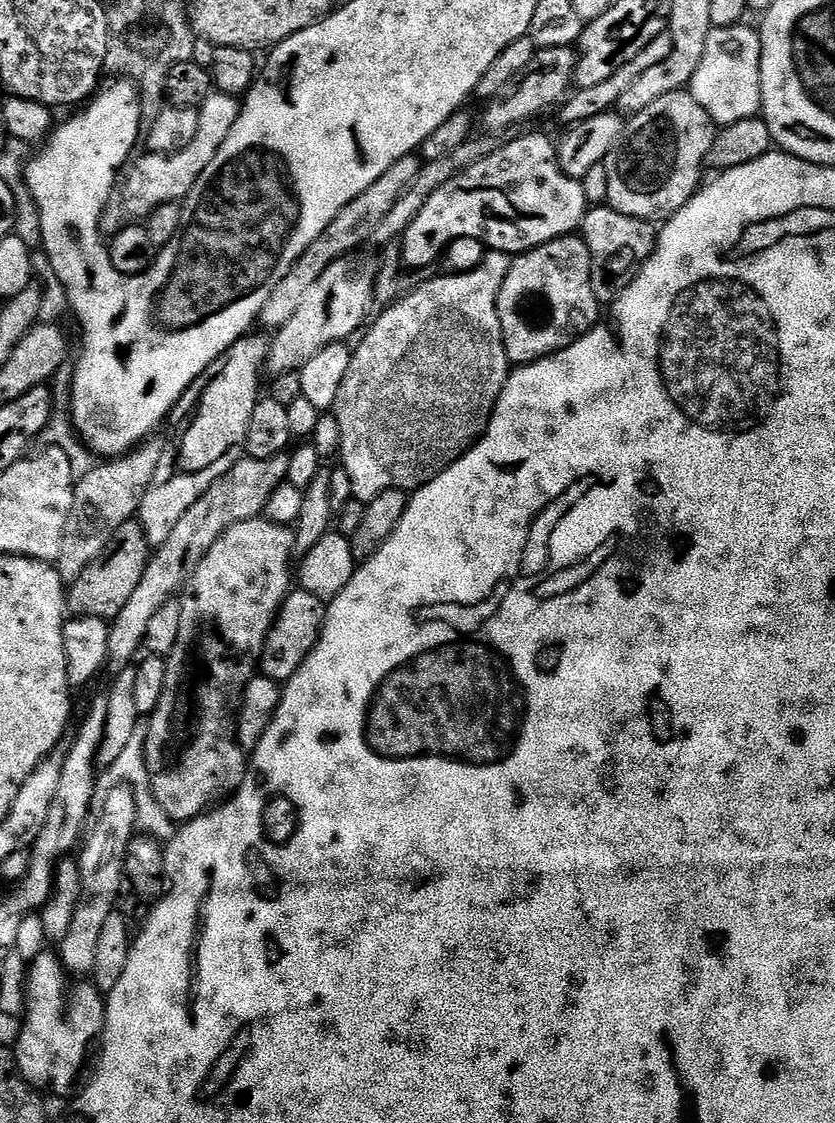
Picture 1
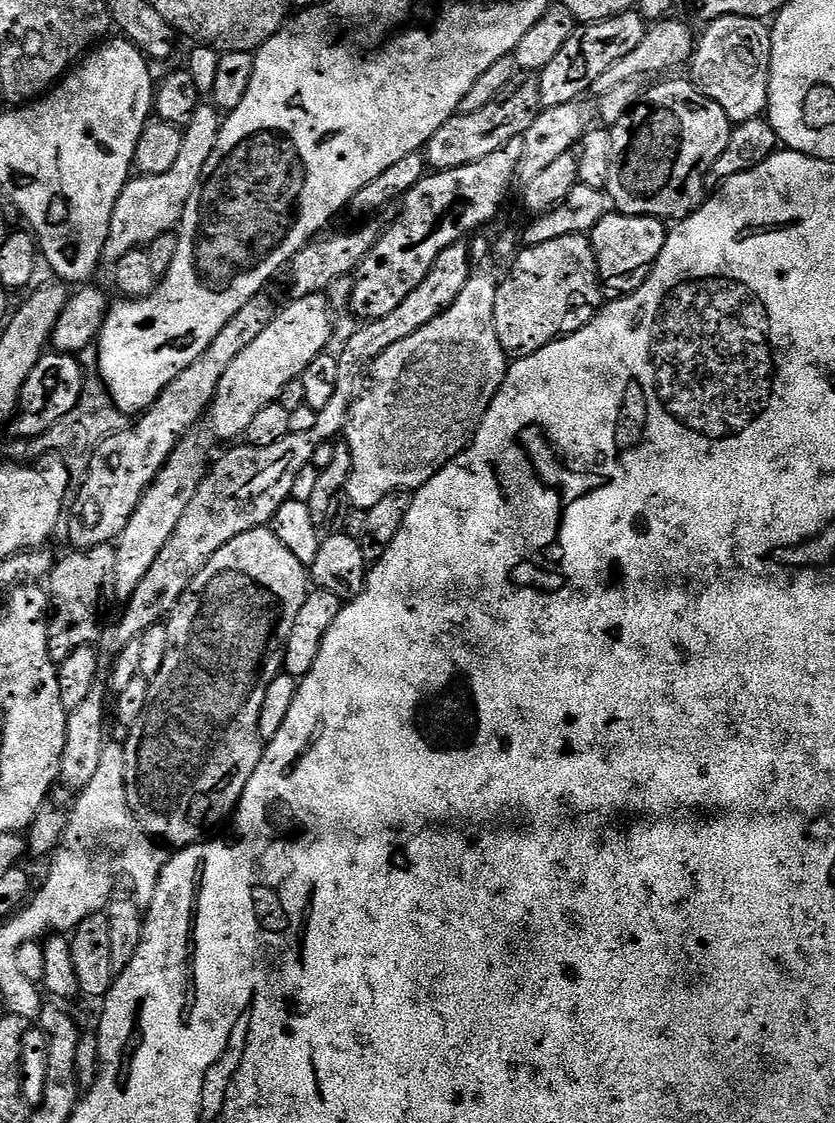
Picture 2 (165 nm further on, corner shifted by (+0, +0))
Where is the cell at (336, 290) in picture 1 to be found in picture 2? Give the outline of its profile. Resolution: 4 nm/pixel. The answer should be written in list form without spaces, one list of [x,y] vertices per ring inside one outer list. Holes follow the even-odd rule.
[[[315,292],[301,300],[292,300],[288,305],[277,311],[275,318],[234,358],[234,363],[228,367],[226,374],[222,374],[222,382],[218,382],[216,397],[212,399],[210,409],[210,420],[212,416],[212,432],[220,440],[232,440],[235,436],[243,437],[248,431],[250,422],[258,414],[258,410],[266,410],[266,406],[277,403],[280,398],[280,391],[290,382],[300,379],[300,375],[314,362],[314,358],[325,355],[325,348],[333,333],[334,315],[328,309],[330,304],[327,295]]]

